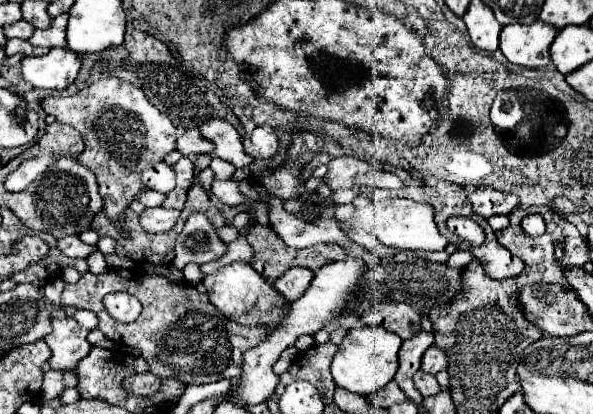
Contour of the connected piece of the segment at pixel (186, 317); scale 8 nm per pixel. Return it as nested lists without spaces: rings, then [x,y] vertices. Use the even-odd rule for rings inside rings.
[[[108,269],[102,275],[84,273],[78,283],[66,285],[62,291],[62,305],[88,309],[98,317],[98,329],[110,341],[118,341],[130,347],[140,347],[142,357],[150,363],[150,373],[136,375],[134,383],[122,383],[122,389],[136,397],[154,395],[154,381],[162,377],[176,377],[184,385],[212,383],[220,379],[234,379],[242,373],[244,351],[256,347],[268,337],[264,327],[244,327],[232,319],[226,319],[212,307],[208,295],[196,291],[196,287],[172,283],[160,275],[132,275],[126,269]],[[112,291],[128,291],[142,303],[142,313],[134,323],[118,323],[104,309],[104,295]]]

